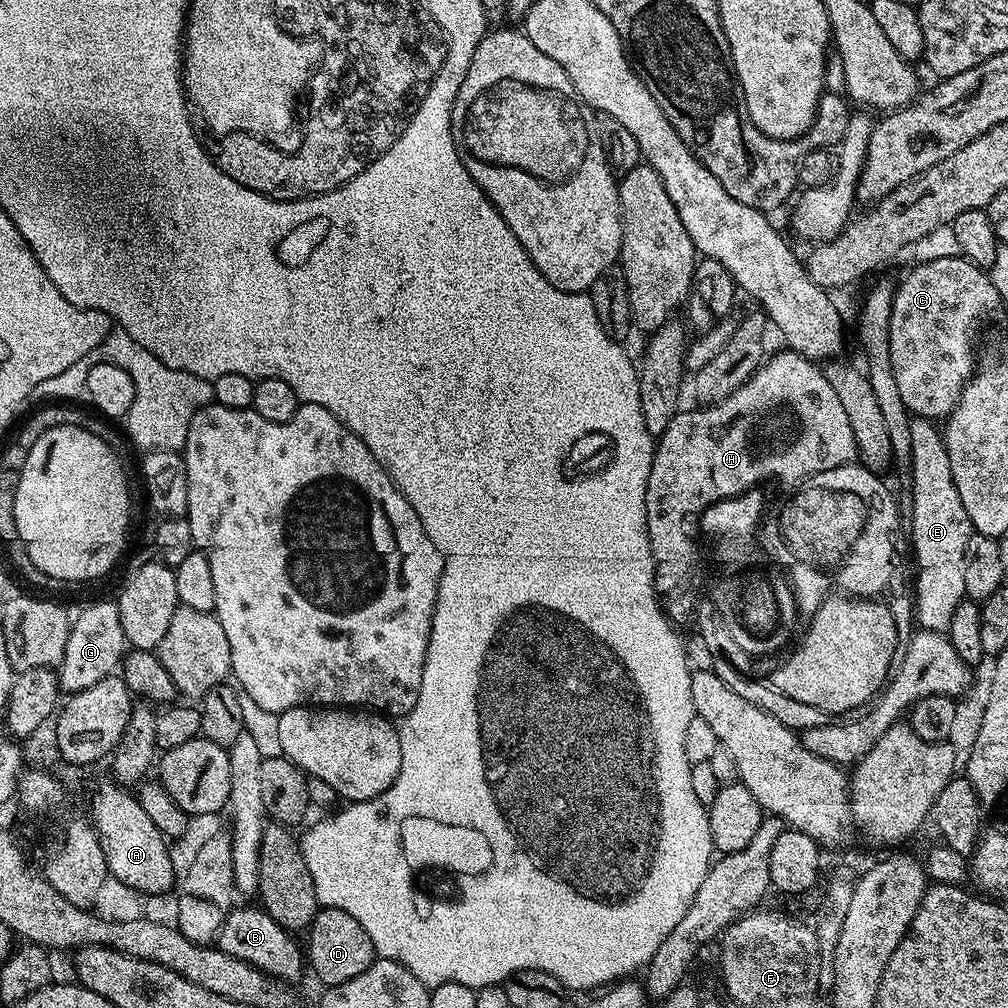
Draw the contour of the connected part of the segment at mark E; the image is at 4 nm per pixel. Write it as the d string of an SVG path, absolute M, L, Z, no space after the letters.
M912 416L909 422L912 441L911 486L913 518L910 525L912 546L916 558L916 592L914 616L921 629L945 633L954 611L965 599L963 559L966 542L974 534L972 523L966 517L962 498L954 486L950 473L949 455L946 454L939 427L924 416Z

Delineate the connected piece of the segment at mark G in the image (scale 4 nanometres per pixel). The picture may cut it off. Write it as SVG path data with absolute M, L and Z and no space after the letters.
M96 600L80 613L75 613L72 629L66 638L66 654L58 665L59 687L65 693L81 692L94 682L113 675L121 667L130 645L122 628L122 614L119 603L112 600Z

